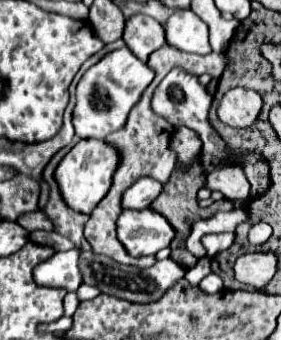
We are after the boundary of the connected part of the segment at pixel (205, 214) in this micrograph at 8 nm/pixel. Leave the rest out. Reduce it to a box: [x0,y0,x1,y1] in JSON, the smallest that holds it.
[150,165,234,269]

